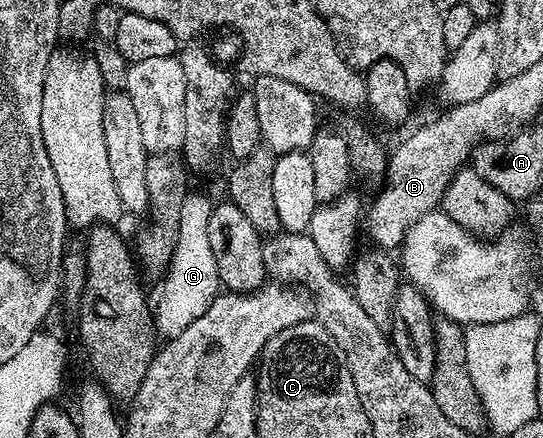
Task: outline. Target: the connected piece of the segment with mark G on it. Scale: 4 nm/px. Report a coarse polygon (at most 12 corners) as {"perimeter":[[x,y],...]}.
{"perimeter":[[213,201],[181,202],[173,256],[152,308],[161,339],[181,334],[220,292],[208,237]]}

